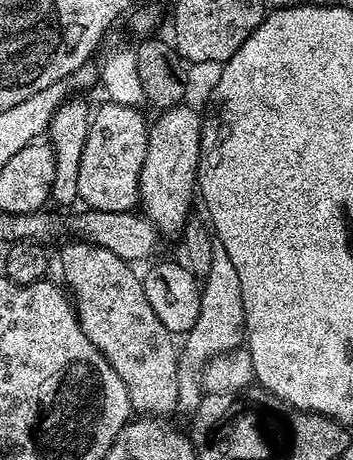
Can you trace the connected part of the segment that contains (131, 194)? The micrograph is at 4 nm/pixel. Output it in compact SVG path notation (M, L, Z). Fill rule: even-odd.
M102 101L98 110L94 109L89 124L89 135L83 146L82 160L79 161L78 199L88 209L103 212L132 211L138 205L141 197L141 173L147 156L150 123L140 113L138 107L128 107L111 101Z

